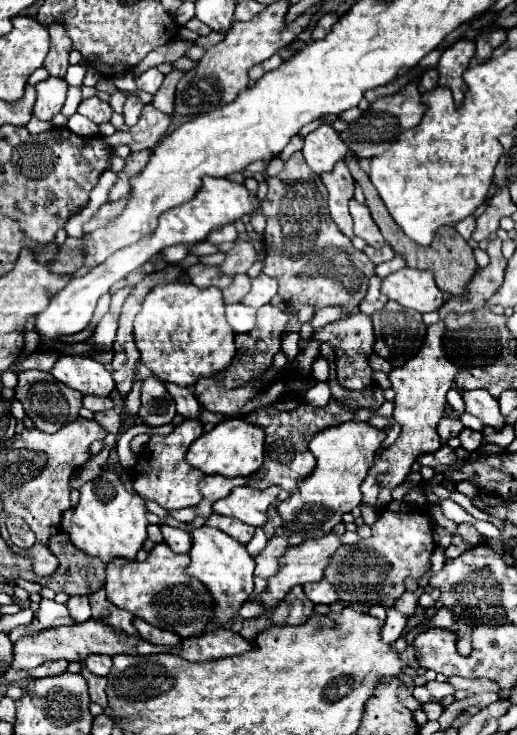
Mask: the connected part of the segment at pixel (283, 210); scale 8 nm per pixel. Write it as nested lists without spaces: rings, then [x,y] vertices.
[[[294,152],[284,170],[268,178],[268,196],[262,202],[262,212],[266,216],[266,260],[262,272],[278,280],[278,294],[284,302],[294,306],[314,304],[324,308],[338,304],[354,308],[366,294],[374,264],[336,228],[326,198],[328,192],[320,176],[308,168],[302,152]]]

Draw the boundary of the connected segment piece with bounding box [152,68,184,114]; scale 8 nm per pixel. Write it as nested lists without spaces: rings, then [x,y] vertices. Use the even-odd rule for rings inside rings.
[[[172,68],[172,72],[166,74],[160,90],[156,92],[152,104],[164,112],[164,114],[172,114],[172,106],[174,106],[174,90],[176,90],[176,84],[178,80],[184,76],[184,70],[178,70],[178,68]]]

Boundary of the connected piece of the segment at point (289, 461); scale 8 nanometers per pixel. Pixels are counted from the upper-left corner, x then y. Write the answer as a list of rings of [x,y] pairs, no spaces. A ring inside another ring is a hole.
[[[330,398],[330,402],[326,406],[316,408],[312,404],[300,404],[298,408],[290,410],[290,412],[280,412],[274,406],[264,406],[264,408],[260,408],[260,412],[256,410],[254,414],[248,414],[246,420],[248,422],[252,420],[252,424],[258,424],[266,430],[266,450],[264,450],[264,466],[262,466],[262,470],[266,470],[264,478],[270,482],[270,486],[278,484],[284,490],[294,492],[298,488],[298,484],[308,474],[312,474],[312,470],[316,466],[316,458],[308,450],[308,442],[312,440],[312,436],[332,424],[352,420],[352,408],[336,398]]]

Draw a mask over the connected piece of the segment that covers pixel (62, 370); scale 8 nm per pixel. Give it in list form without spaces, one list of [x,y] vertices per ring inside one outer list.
[[[60,356],[50,374],[82,394],[108,396],[114,390],[114,380],[110,372],[94,358]]]

